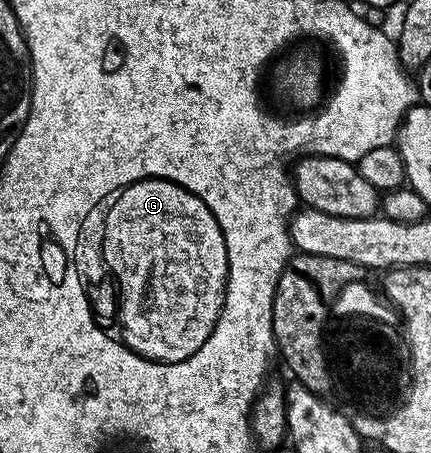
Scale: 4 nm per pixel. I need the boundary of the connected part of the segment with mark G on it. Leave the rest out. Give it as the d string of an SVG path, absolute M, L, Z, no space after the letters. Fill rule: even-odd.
M171 176L160 178L156 184L140 184L132 190L128 190L122 200L116 204L108 218L108 242L106 242L106 258L114 272L118 274L122 282L122 292L124 292L124 328L126 328L126 338L132 346L138 348L137 355L149 360L149 365L157 367L160 365L172 365L182 367L187 358L192 358L196 354L201 354L206 348L206 340L214 336L216 329L222 321L222 308L228 299L228 290L231 287L230 273L230 248L226 246L226 235L224 225L215 210L205 201L203 196L197 191L191 191L186 184L181 184L178 180L173 180Z

